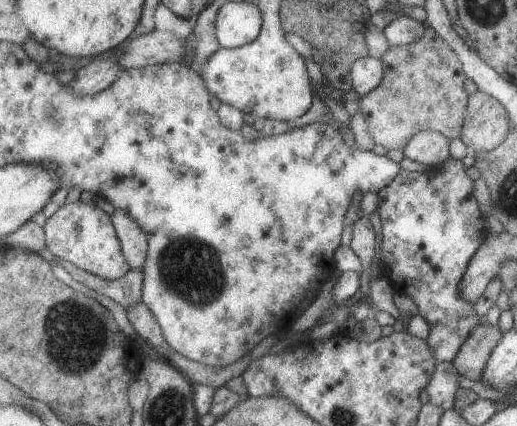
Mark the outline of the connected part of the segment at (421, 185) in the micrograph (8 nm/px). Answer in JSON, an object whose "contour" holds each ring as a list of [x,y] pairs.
{"contour":[[[447,157],[443,167],[431,169],[433,173],[415,173],[400,170],[389,185],[378,193],[377,213],[382,229],[380,242],[381,273],[391,283],[393,291],[411,297],[419,315],[429,323],[429,336],[425,343],[431,349],[435,363],[452,363],[459,347],[481,325],[484,317],[473,310],[473,303],[465,301],[459,293],[459,281],[470,258],[484,241],[487,230],[483,226],[484,216],[477,208],[473,197],[473,182],[467,177],[467,167],[462,161]]]}

